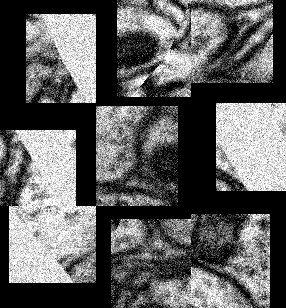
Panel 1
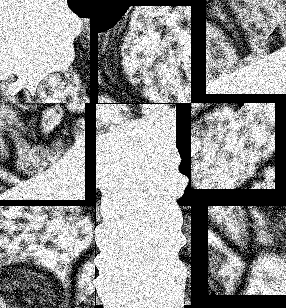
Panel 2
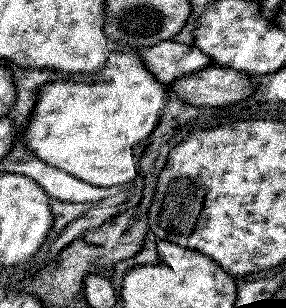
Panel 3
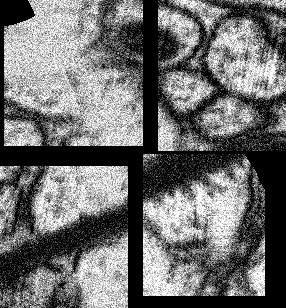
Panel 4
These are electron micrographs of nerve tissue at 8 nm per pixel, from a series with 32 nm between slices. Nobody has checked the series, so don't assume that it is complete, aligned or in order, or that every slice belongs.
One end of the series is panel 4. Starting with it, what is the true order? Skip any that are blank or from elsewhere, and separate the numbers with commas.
4, 1, 3, 2

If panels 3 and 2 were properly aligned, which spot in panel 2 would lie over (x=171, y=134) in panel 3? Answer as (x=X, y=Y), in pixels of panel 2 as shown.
(x=282, y=224)

